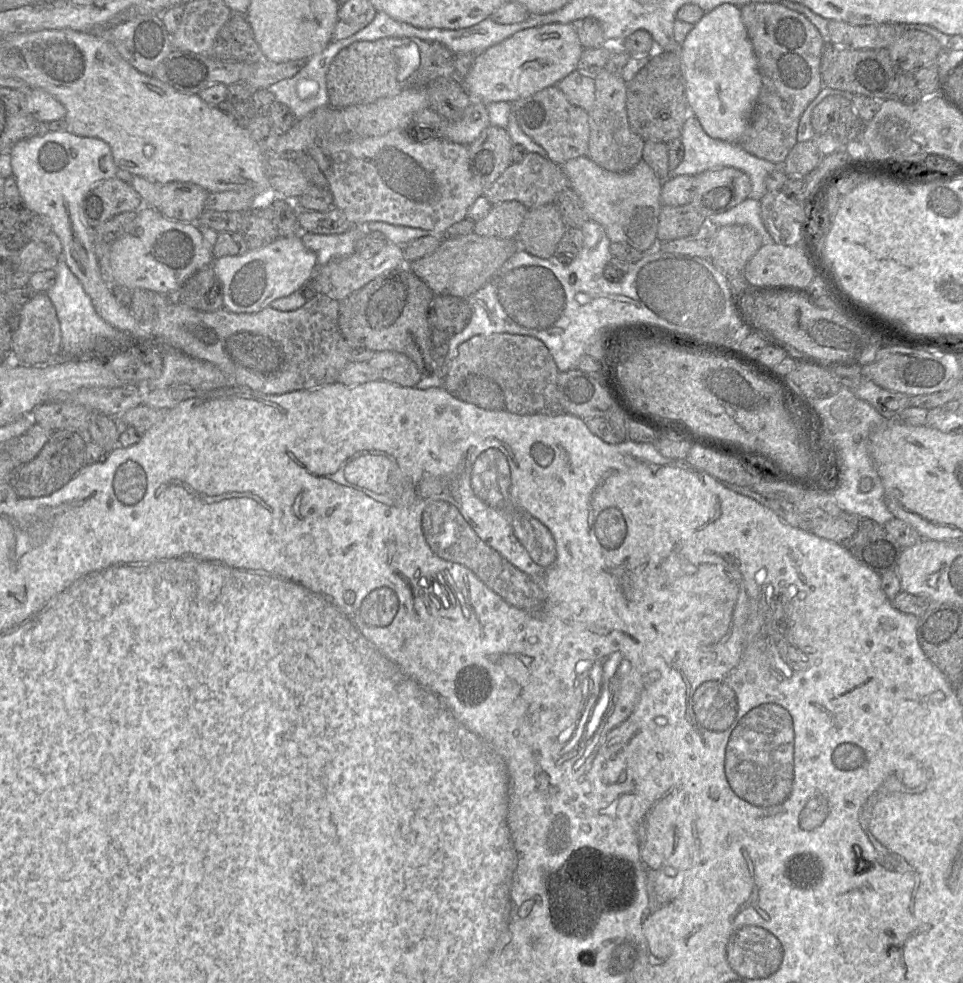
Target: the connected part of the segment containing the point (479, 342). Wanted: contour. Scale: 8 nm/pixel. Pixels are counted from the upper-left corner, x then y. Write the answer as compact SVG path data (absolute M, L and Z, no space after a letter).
M509 333L476 335L458 347L443 387L460 400L489 411L557 415L564 413L558 400L559 373L548 348L535 337Z

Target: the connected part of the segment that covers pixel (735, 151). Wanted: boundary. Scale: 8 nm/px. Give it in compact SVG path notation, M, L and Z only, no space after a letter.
M690 114L684 124L681 142L684 146L684 158L672 171L671 176L689 175L697 176L707 170L721 168L736 168L745 172L751 180L750 198L761 200L768 192L766 178L775 169L781 167L773 162L758 158L746 150L739 143L729 143L711 138L701 126L699 120Z

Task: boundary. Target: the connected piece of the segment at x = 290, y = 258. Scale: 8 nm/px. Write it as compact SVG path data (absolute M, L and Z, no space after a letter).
M300 235L279 236L275 241L262 248L249 249L238 256L214 259L212 267L223 287L223 308L234 313L255 313L263 310L270 306L272 301L297 291L306 280L312 278L316 260L316 254L303 245Z

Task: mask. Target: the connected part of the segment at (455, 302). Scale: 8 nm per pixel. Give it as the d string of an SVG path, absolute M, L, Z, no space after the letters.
M451 295L435 296L428 314L432 329L457 334L469 323L472 309L466 298Z

